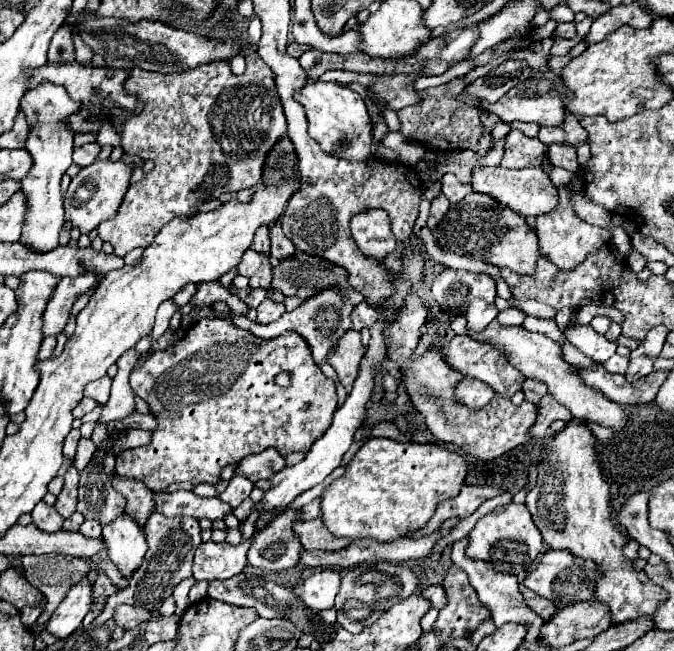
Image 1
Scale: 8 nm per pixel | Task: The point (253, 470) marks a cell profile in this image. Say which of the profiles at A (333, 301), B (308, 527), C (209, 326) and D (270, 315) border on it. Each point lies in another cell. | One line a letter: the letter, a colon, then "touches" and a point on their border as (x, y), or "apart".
A: apart
B: apart
C: touches (261, 451)
D: apart

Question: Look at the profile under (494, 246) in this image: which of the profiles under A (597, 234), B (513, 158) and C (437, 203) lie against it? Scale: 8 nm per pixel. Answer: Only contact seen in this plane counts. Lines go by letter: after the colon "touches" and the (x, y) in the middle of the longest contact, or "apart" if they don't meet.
A: touches (537, 237)
B: apart
C: touches (441, 217)

